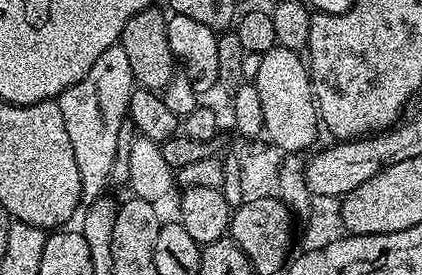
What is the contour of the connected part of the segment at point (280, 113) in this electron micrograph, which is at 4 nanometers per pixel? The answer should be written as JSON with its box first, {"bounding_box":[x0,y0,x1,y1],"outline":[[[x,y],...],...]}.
{"bounding_box":[253,45,321,154],"outline":[[[279,45],[262,53],[258,60],[253,83],[257,86],[264,113],[264,135],[270,145],[277,147],[283,154],[301,154],[299,152],[307,149],[316,140],[318,132],[321,132],[310,71],[300,53]]]}

